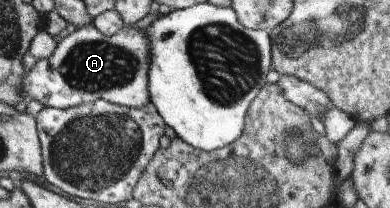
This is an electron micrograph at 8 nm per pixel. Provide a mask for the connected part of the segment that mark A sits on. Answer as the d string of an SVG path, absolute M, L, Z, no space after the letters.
M91 23L77 27L74 32L57 42L48 58L37 59L30 70L25 70L18 86L20 98L24 102L35 100L43 107L55 109L67 109L98 99L124 108L139 109L146 106L150 102L148 92L150 53L148 35L144 30L135 30L131 25L124 25L115 35L103 35Z

